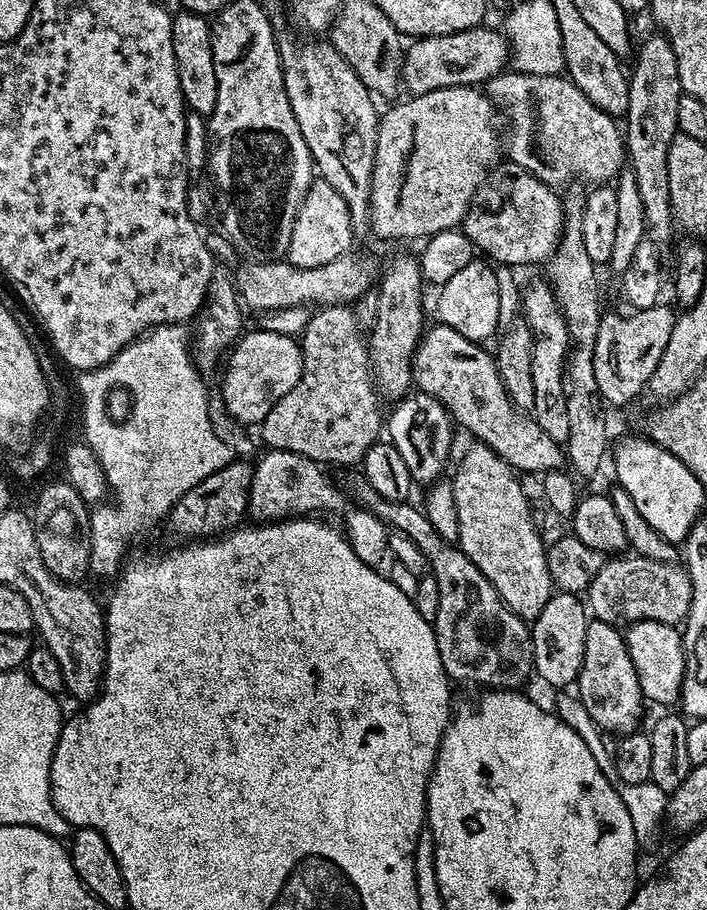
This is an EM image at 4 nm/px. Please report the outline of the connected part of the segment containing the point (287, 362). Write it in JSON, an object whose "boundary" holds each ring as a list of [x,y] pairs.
{"boundary":[[[249,332],[236,340],[231,352],[227,355],[228,369],[224,372],[224,404],[240,426],[259,426],[270,414],[274,402],[298,382],[302,374],[302,354],[295,339],[283,336],[280,332]]]}

